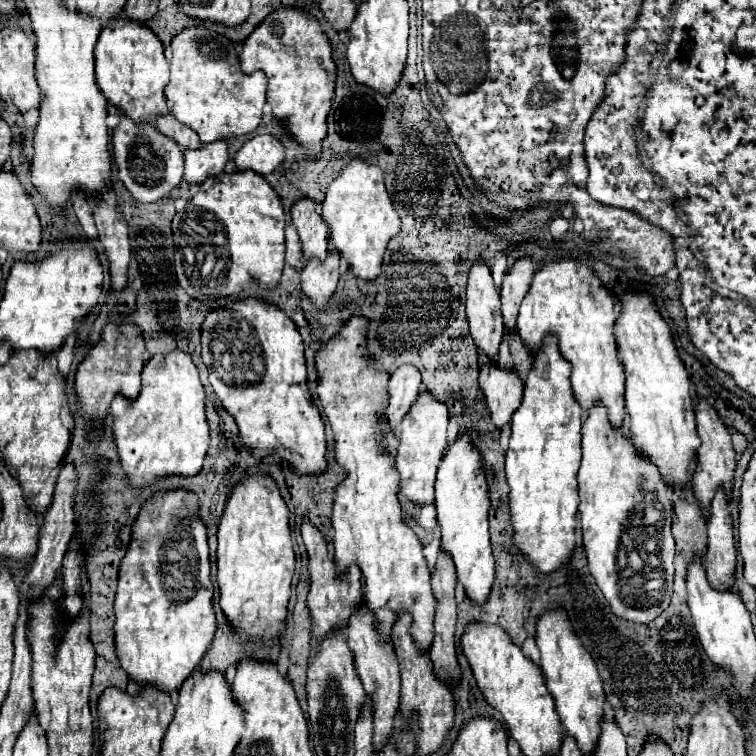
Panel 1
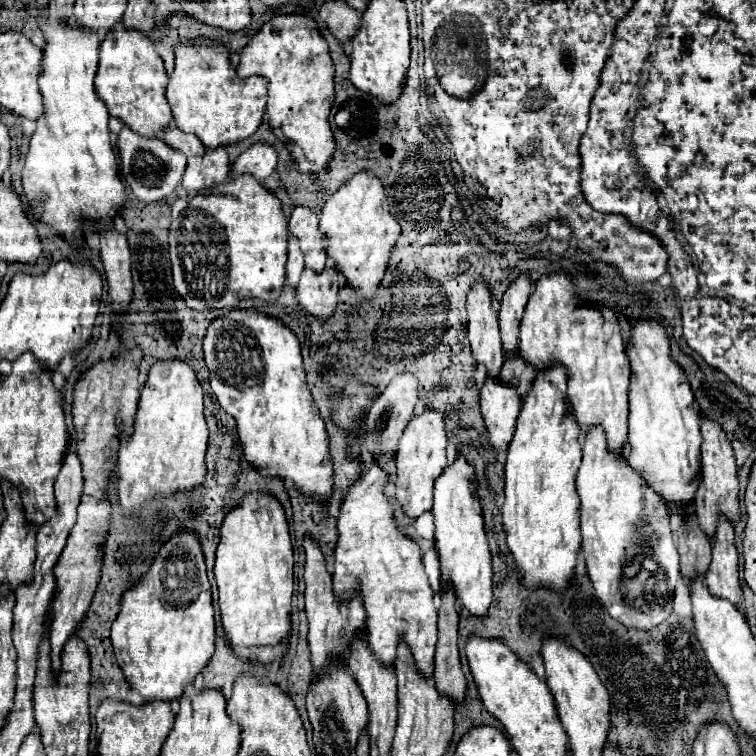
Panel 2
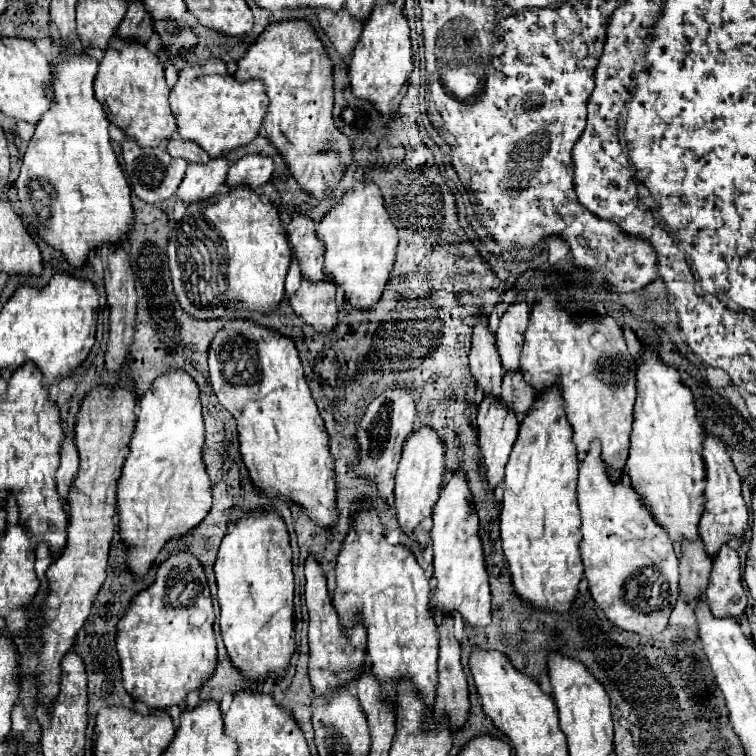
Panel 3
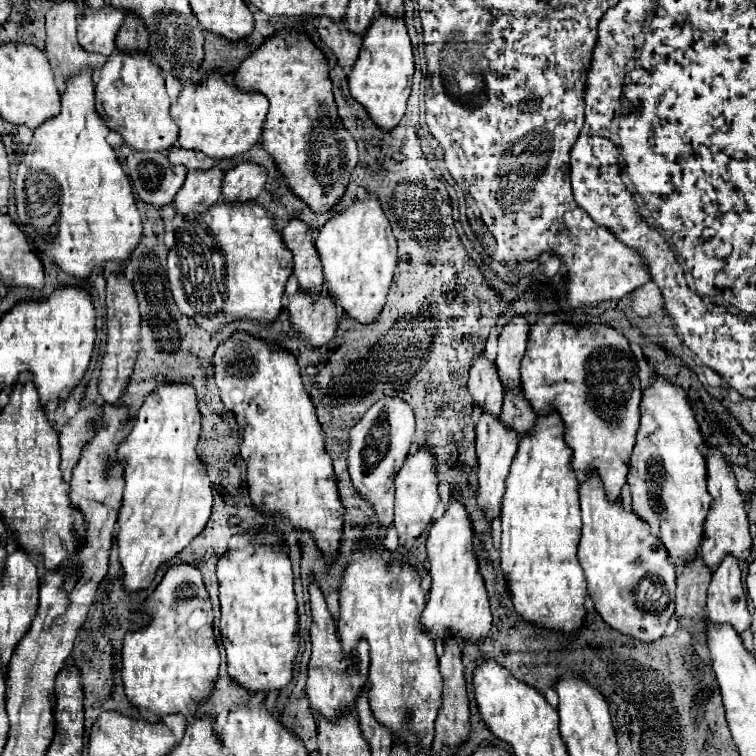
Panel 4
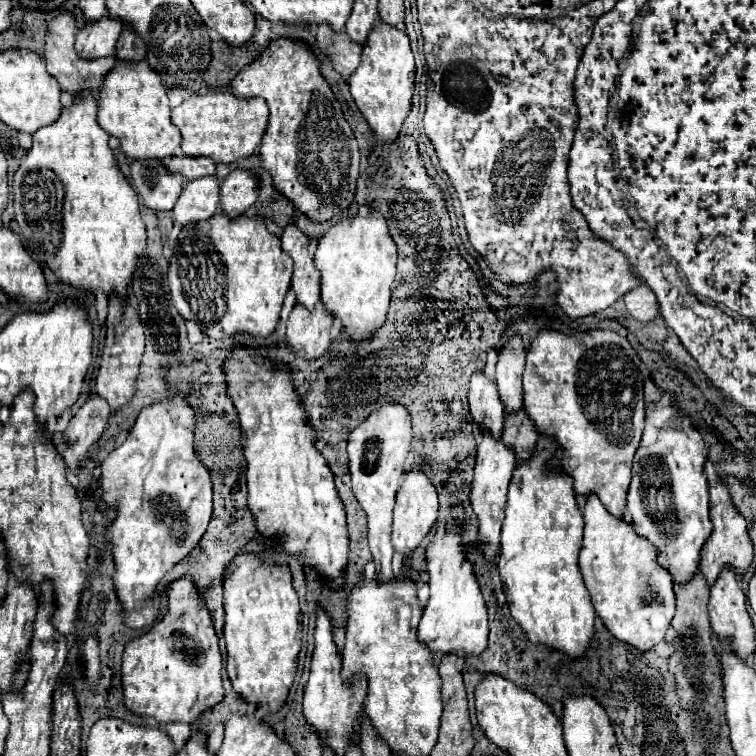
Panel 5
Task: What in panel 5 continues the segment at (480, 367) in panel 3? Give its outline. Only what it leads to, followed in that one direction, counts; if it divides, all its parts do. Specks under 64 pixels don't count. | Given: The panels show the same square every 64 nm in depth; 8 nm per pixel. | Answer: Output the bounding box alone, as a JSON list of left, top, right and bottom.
[470,370,504,436]

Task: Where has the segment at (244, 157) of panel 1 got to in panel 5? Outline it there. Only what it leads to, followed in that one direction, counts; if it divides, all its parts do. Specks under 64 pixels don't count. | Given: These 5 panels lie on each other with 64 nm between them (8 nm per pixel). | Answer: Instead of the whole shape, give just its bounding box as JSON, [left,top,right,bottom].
[220,170,258,216]

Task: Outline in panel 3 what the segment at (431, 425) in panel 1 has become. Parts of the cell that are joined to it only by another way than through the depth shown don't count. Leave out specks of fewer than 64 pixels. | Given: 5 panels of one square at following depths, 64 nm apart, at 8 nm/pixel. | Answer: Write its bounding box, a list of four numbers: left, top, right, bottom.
[394,426,446,532]

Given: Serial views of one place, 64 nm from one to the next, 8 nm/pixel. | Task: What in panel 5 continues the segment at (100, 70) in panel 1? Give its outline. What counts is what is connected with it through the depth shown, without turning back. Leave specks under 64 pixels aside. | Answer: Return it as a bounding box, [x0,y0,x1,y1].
[98,60,182,158]

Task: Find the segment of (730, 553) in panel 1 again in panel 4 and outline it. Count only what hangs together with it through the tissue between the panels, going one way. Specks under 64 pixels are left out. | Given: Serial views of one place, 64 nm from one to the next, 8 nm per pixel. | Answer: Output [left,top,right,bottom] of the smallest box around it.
[708,554,750,634]

